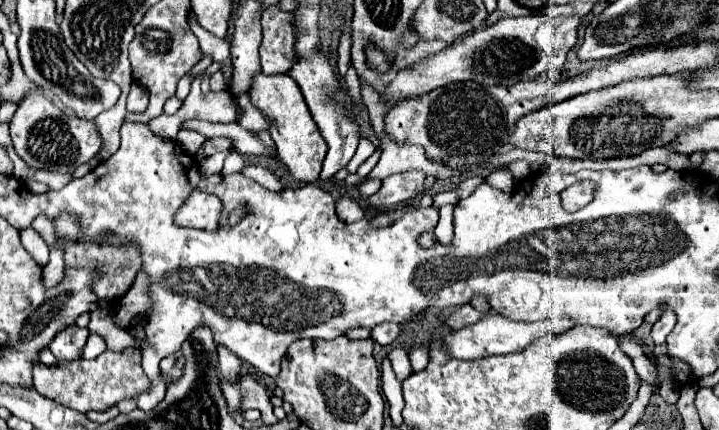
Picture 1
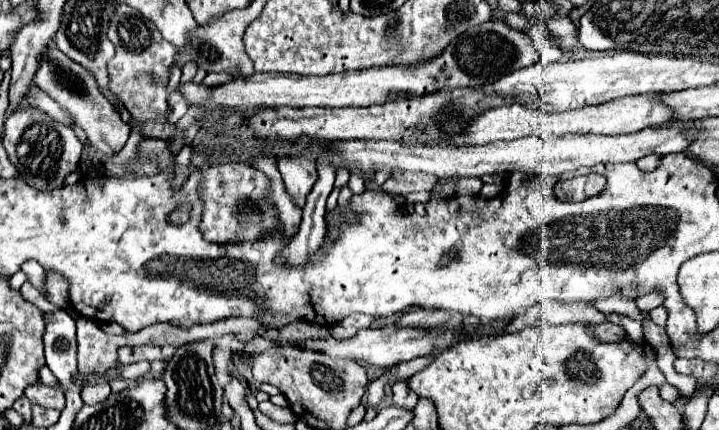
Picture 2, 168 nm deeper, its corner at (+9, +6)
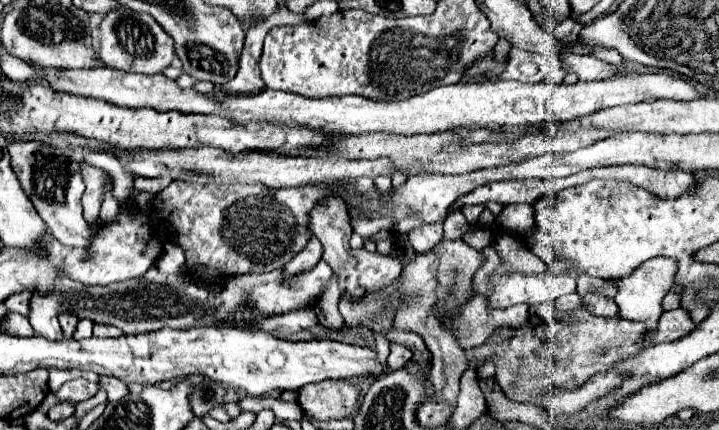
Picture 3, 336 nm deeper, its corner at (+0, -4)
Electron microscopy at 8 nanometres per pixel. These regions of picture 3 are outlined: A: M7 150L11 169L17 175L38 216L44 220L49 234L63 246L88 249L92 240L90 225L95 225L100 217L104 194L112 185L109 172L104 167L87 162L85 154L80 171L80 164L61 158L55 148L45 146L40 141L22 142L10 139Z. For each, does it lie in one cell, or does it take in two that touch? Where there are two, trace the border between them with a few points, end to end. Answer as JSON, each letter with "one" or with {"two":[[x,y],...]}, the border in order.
{"A":{"two":[[80,171],[84,184],[84,190],[81,195],[81,213],[90,224]]}}

